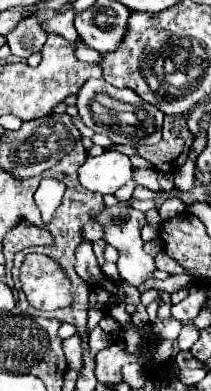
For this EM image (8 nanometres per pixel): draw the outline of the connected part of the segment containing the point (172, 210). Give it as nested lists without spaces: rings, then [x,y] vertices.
[[[173,198],[173,200],[165,200],[163,206],[161,206],[161,218],[167,220],[171,216],[177,216],[179,212],[185,210],[185,204],[179,200],[179,198]]]

